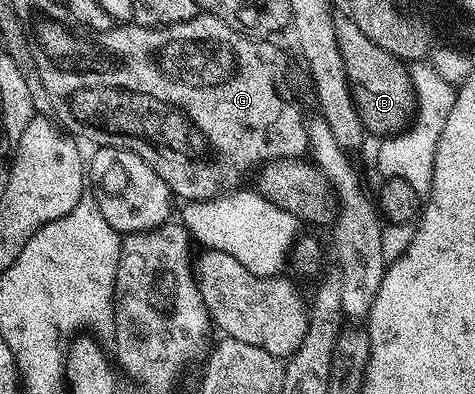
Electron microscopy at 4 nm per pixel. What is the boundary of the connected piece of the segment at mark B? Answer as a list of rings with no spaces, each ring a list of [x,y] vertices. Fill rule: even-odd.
[[[353,22],[338,24],[338,45],[344,58],[346,79],[350,82],[354,105],[358,107],[358,116],[367,133],[374,135],[375,132],[378,138],[397,133],[407,123],[415,107],[414,90],[403,61],[376,46]]]

